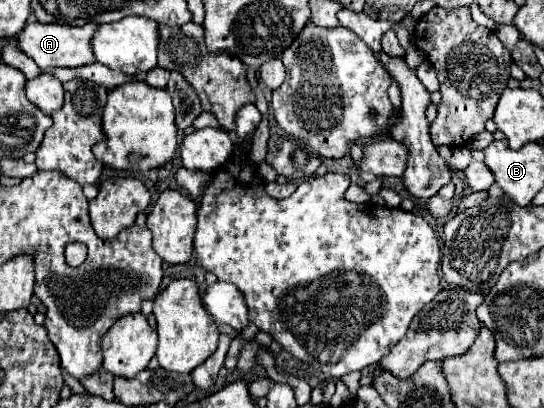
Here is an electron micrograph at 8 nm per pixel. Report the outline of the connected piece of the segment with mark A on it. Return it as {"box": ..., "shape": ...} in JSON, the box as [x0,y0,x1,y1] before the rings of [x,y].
{"box":[16,22,98,68],"shape":[[[28,22],[26,28],[16,36],[16,40],[18,40],[18,48],[22,48],[22,52],[26,52],[26,56],[30,56],[40,68],[58,68],[58,66],[78,68],[78,66],[94,62],[90,40],[96,28],[98,24],[86,24],[82,28],[78,26],[74,28],[74,26],[64,26],[64,24]]]}

